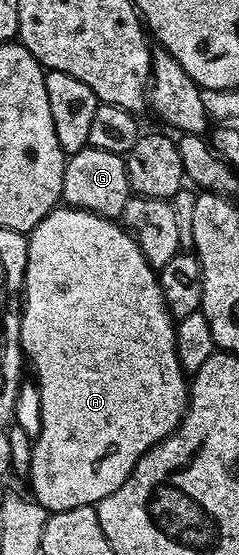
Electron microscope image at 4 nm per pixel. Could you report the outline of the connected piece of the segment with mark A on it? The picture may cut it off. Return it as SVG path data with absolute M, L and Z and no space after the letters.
M67 204L57 205L27 235L28 263L24 273L24 289L22 291L22 313L20 315L20 348L32 361L36 369L41 394L41 432L32 443L32 463L27 477L32 478L31 497L42 504L45 510L69 510L79 506L95 506L96 503L110 496L130 476L138 460L150 449L157 446L163 438L169 438L179 426L188 410L189 379L180 367L176 351L176 322L168 310L166 300L162 296L162 288L157 271L142 256L142 248L138 248L135 238L124 229L119 221L103 218L89 210L78 210Z

